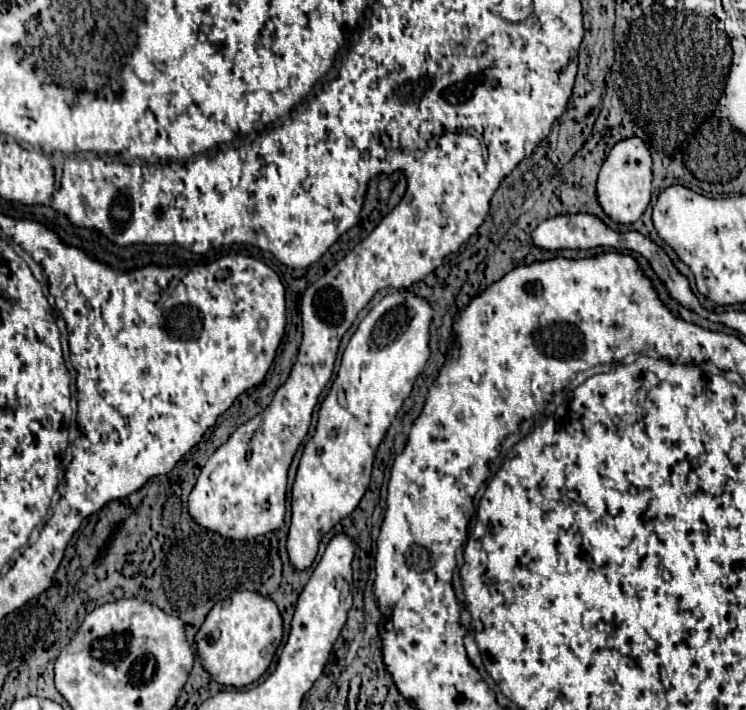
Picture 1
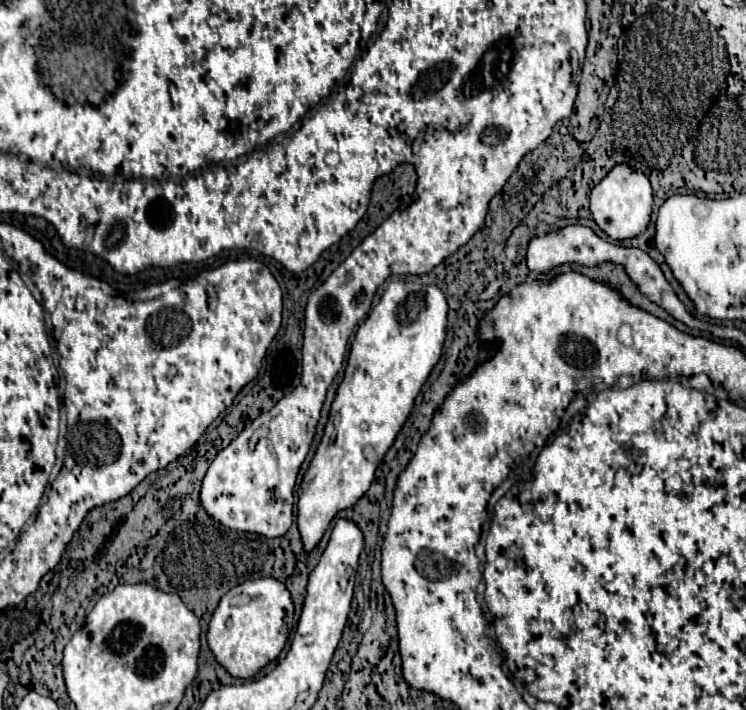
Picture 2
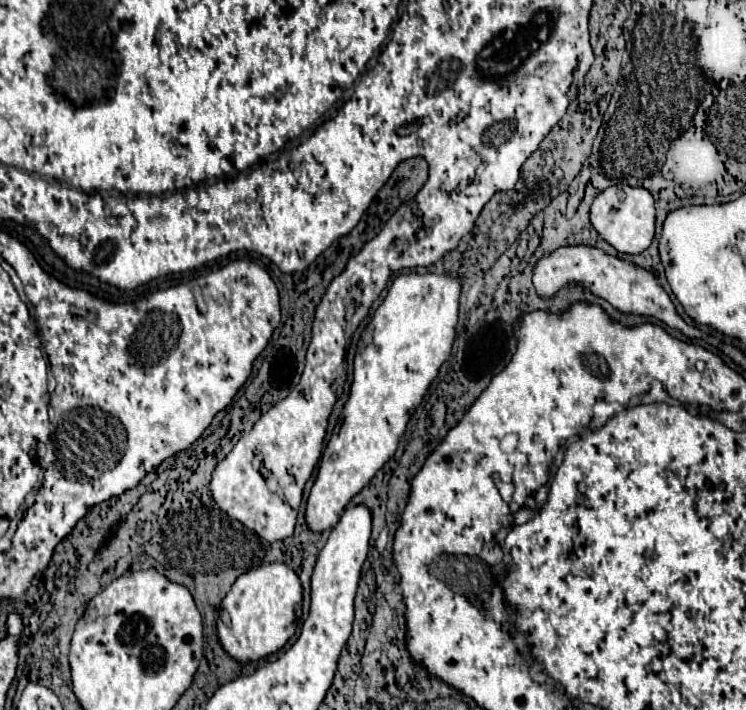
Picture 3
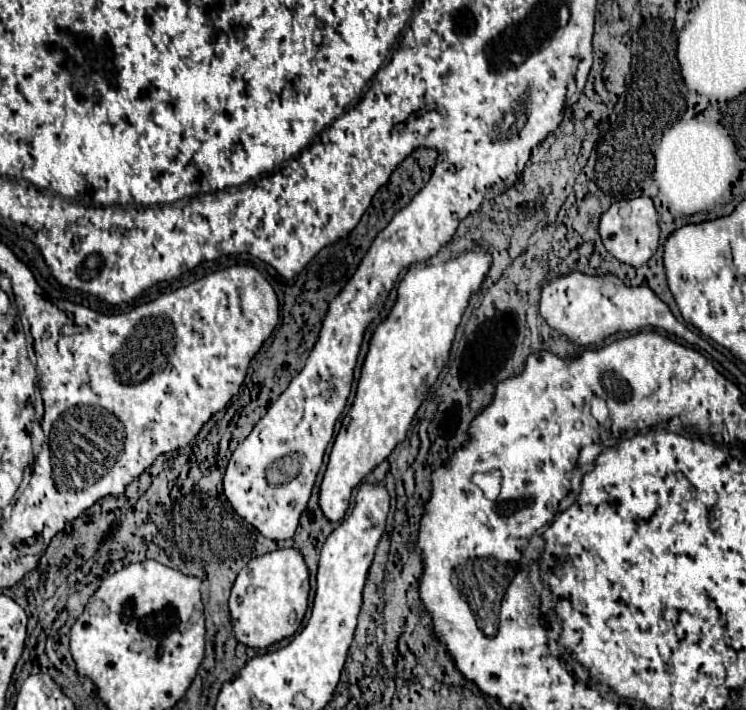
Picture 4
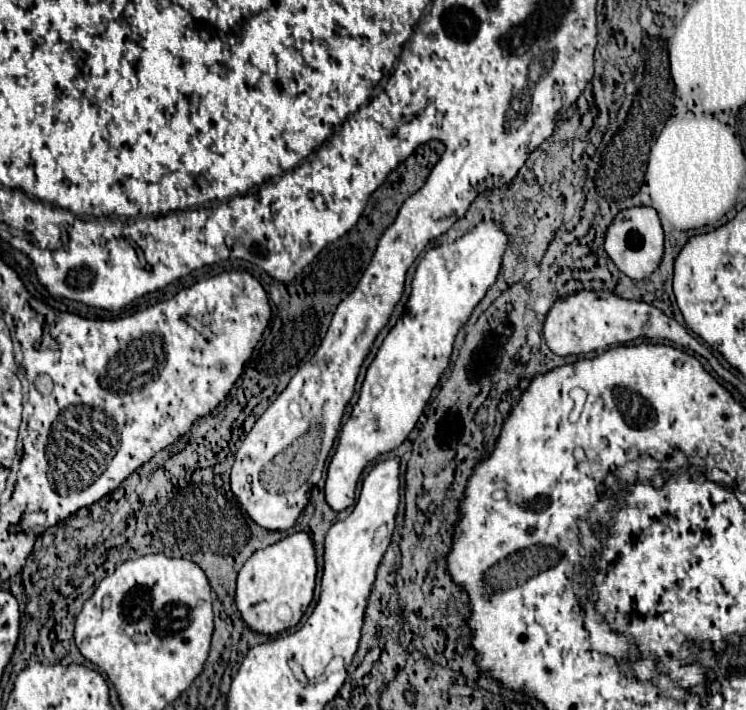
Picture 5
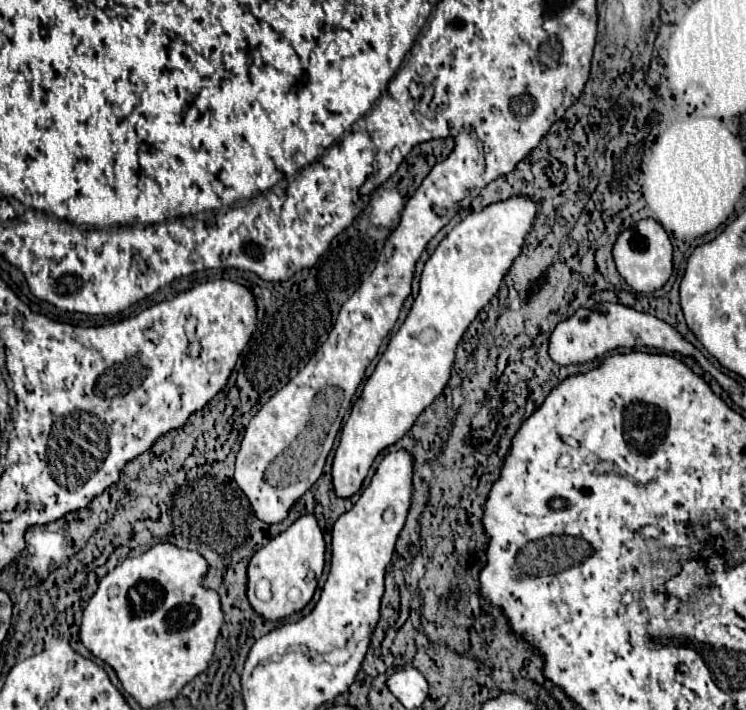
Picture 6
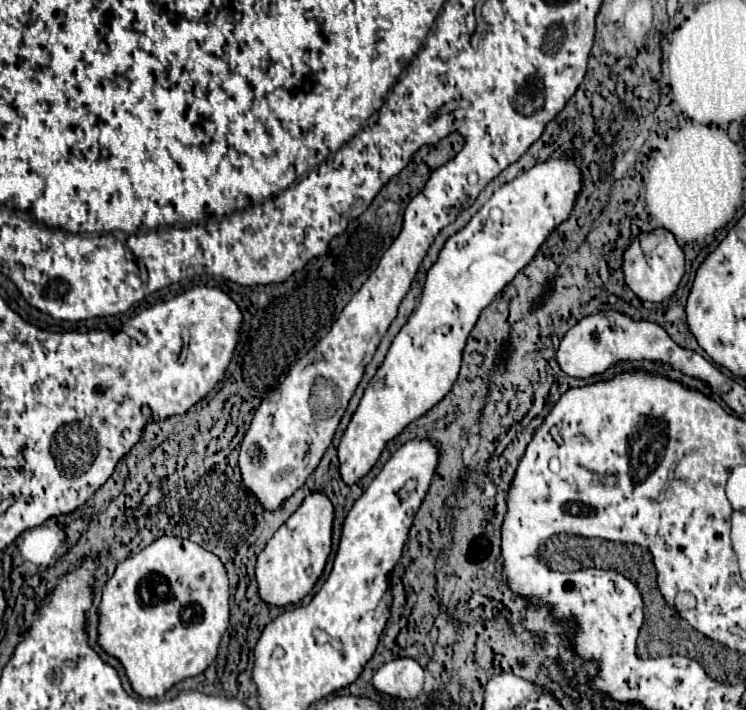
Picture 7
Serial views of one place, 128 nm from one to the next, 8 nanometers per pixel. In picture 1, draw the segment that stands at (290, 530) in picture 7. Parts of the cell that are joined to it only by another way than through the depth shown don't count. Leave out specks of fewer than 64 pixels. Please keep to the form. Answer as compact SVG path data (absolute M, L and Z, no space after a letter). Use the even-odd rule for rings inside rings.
M234 592L206 616L194 636L204 670L222 686L242 688L256 682L270 666L282 640L282 618L276 604L256 592Z

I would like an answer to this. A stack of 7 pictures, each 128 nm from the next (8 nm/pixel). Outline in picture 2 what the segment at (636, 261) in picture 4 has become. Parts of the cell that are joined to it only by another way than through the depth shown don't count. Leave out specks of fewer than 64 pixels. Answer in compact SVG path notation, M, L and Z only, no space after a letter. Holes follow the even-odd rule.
M616 164L590 194L590 210L596 224L612 238L626 240L646 230L652 214L652 186L644 172L630 164Z

